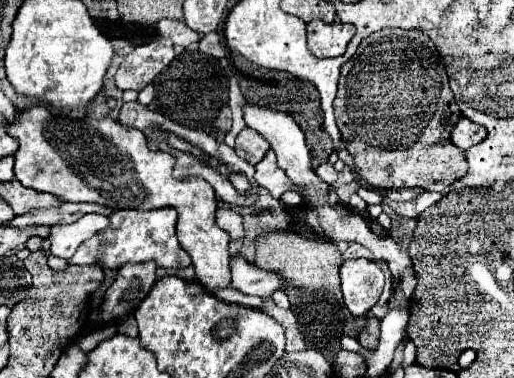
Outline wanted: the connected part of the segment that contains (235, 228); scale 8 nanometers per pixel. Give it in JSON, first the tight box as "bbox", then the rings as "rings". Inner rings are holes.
{"bbox":[216,209,244,257],"rings":[[[218,209],[216,211],[216,223],[220,229],[228,231],[230,235],[230,255],[236,257],[240,253],[242,247],[242,239],[244,239],[244,229],[242,229],[242,215],[234,209]]]}

